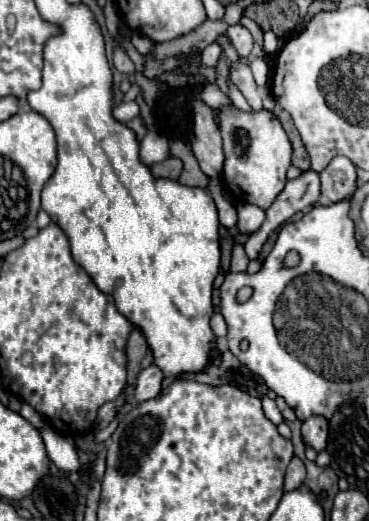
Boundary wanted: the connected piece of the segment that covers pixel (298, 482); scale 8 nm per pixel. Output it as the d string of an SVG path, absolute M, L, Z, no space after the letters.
M294 457L288 465L288 471L286 471L286 479L284 479L284 491L296 491L302 487L302 481L304 481L304 475L306 475L306 469L304 469L304 463Z

